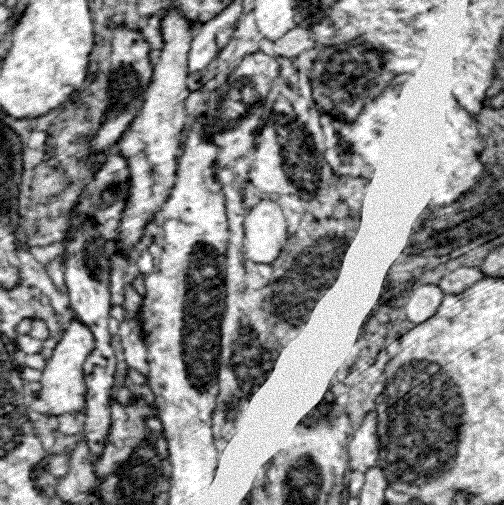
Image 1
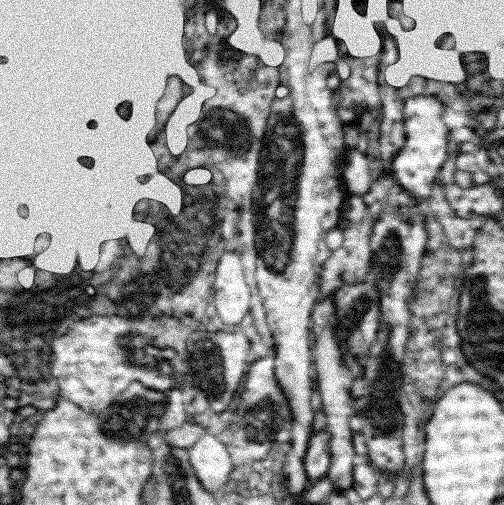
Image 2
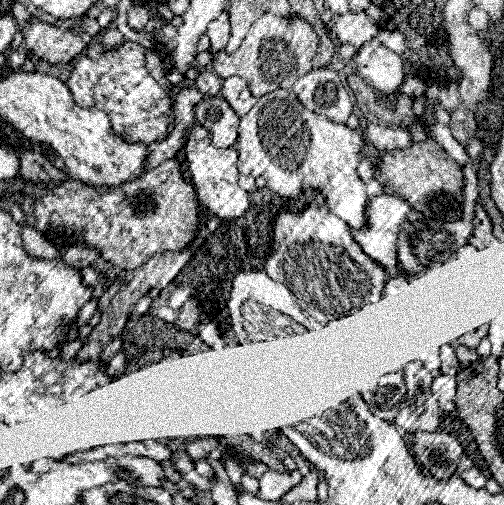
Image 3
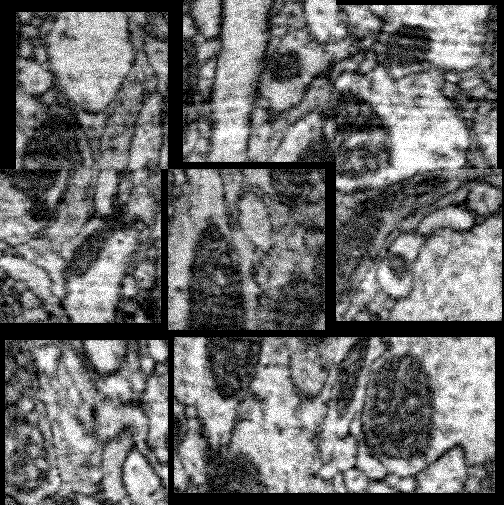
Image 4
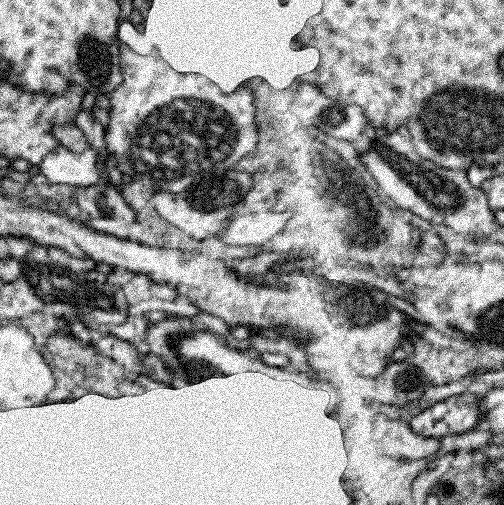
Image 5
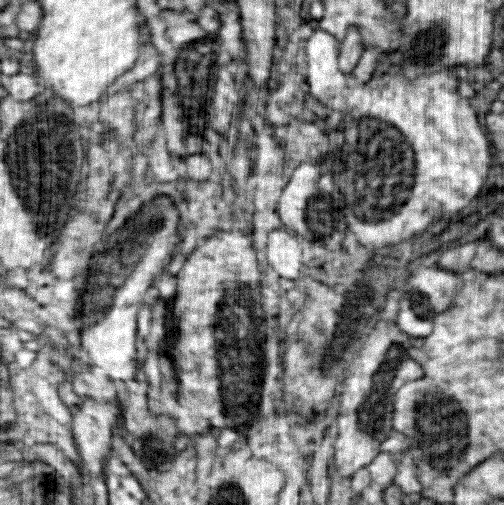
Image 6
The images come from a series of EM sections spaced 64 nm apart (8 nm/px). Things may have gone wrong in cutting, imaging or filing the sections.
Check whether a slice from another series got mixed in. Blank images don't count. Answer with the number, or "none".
3

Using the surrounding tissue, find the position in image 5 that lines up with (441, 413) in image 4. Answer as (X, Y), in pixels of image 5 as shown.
(473, 79)

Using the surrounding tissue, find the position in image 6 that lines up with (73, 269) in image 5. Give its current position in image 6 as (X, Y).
(214, 96)

